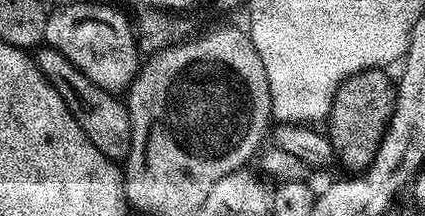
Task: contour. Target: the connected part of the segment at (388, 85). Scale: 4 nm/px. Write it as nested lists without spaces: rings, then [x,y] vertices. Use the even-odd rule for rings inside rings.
[[[381,68],[361,70],[338,86],[327,119],[327,137],[336,161],[341,161],[349,172],[364,172],[375,160],[385,130],[393,115],[393,105],[397,103],[397,88],[394,79],[385,75]]]

